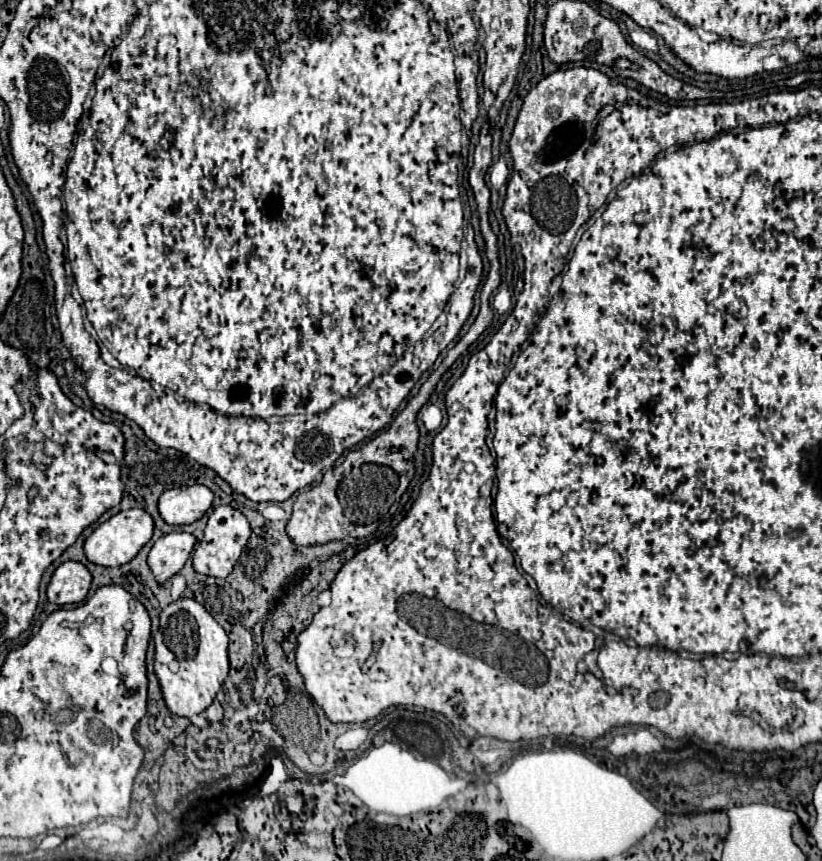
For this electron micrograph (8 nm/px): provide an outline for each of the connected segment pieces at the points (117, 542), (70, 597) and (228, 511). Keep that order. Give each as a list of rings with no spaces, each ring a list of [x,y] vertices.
[[[143,508],[121,510],[111,516],[107,522],[99,524],[85,540],[85,556],[93,564],[101,566],[121,566],[137,556],[137,552],[151,540],[153,536],[153,518]]]
[[[63,562],[51,576],[47,586],[49,602],[57,606],[79,604],[91,586],[91,574],[81,562]]]
[[[219,506],[211,512],[209,520],[207,520],[207,528],[205,528],[205,536],[203,540],[199,542],[199,546],[195,548],[195,554],[193,554],[193,568],[199,572],[199,574],[205,574],[205,576],[215,576],[215,578],[225,578],[235,562],[239,560],[247,540],[251,536],[251,528],[249,528],[249,522],[247,518],[231,508],[231,506]]]

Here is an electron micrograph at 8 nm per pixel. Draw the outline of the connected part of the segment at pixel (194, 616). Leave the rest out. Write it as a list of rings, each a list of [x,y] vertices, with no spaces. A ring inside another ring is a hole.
[[[181,598],[165,606],[159,614],[161,626],[153,636],[155,642],[155,676],[159,678],[161,692],[167,708],[173,714],[191,718],[193,714],[203,712],[221,690],[223,680],[229,672],[227,660],[227,634],[215,622],[215,618],[193,598]],[[171,662],[177,662],[179,668],[171,670]]]

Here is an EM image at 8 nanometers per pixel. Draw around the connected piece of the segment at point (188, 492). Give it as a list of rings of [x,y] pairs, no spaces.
[[[187,486],[165,490],[159,498],[159,514],[171,524],[191,524],[199,520],[213,502],[213,492],[207,486]]]

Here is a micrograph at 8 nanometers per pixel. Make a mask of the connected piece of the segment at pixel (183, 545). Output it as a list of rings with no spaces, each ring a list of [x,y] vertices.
[[[169,532],[161,536],[153,544],[147,556],[147,564],[155,580],[165,582],[173,574],[177,574],[187,562],[187,558],[191,556],[193,546],[195,546],[195,536],[187,532]]]

